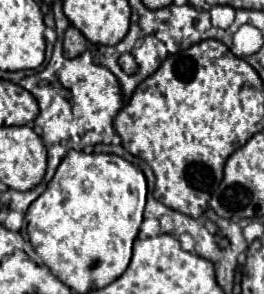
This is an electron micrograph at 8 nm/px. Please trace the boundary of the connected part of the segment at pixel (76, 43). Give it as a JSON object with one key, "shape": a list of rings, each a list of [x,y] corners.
{"shape":[[[70,26],[70,28],[66,30],[66,34],[64,34],[64,54],[66,54],[68,58],[76,58],[76,56],[80,56],[86,48],[88,48],[88,40],[86,40],[74,26]]]}

